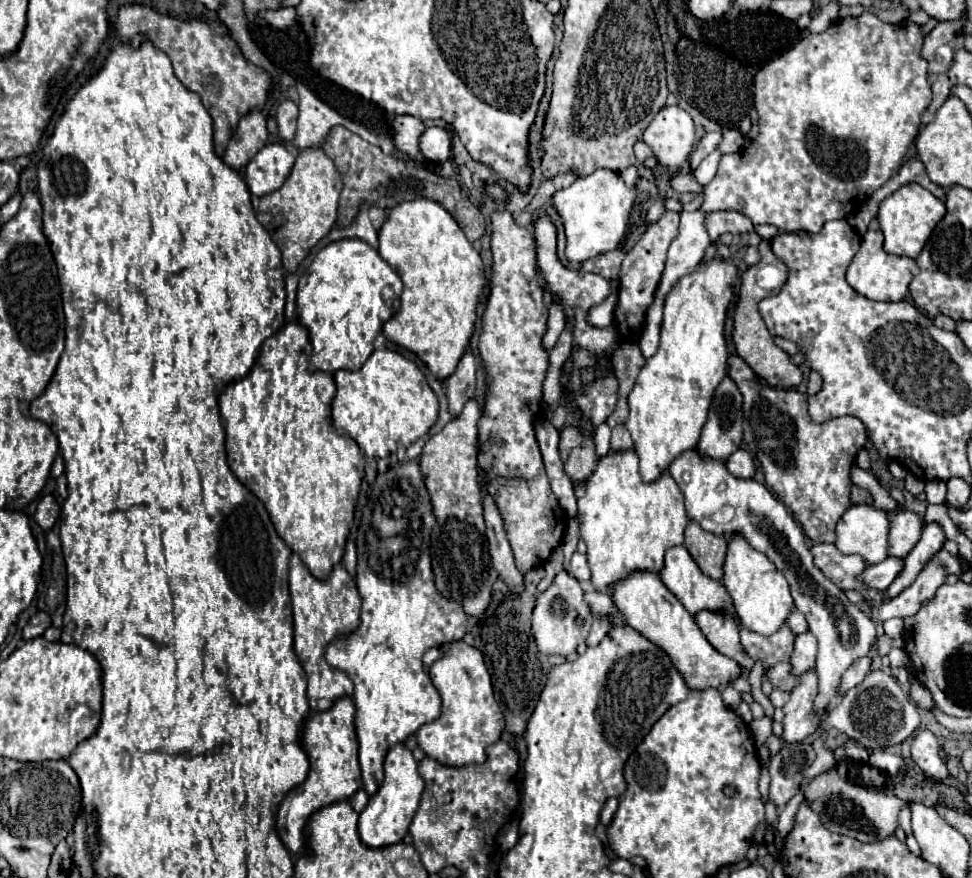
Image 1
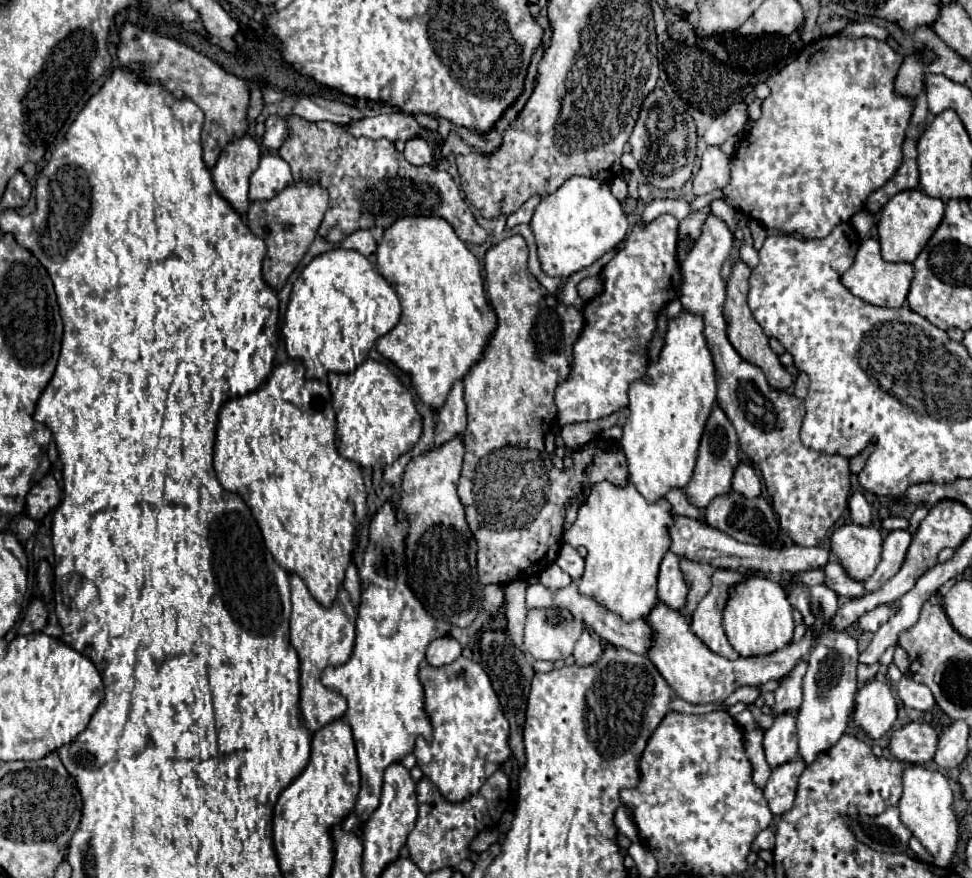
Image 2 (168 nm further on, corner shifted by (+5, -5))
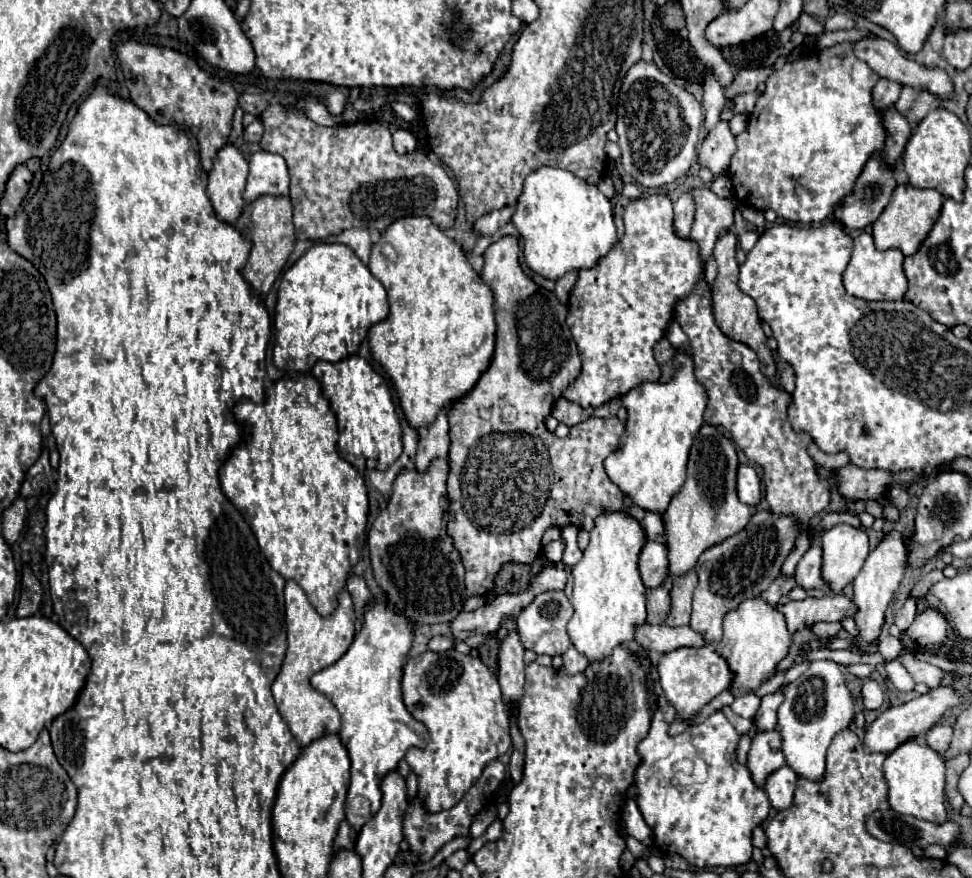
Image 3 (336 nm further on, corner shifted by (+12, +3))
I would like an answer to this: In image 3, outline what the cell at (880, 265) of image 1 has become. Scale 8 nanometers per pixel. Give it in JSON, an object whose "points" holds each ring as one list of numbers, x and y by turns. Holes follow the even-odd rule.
{"points":[[862,232,854,238,854,250,850,264,844,272,844,288,848,294,862,298,862,300,902,300,908,290,908,280,902,270,904,254,896,248,890,250,876,250,874,240,870,234]]}

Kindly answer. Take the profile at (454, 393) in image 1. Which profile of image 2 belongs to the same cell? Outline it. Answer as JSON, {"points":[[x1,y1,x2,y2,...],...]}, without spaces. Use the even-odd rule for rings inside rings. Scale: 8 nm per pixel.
{"points":[[457,380,445,400,445,404,437,410,437,426,435,426,435,444,443,444,451,440,455,434,465,432,467,426,467,412,463,400,463,382]]}

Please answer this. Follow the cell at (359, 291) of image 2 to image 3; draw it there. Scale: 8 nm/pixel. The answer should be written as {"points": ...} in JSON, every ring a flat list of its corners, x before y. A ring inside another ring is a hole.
{"points":[[314,244,304,256,292,264,280,280,276,302,276,346,274,366,284,372,308,372,318,360,338,362,358,352,360,342,368,334,370,326,382,322,388,316,388,300,384,286,370,274,356,254,344,244]]}

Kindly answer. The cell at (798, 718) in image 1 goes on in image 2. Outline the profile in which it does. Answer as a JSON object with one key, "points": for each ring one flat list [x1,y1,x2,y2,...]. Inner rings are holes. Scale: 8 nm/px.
{"points":[[795,710,783,712,775,716,773,726,765,732,763,748,771,768,785,764,799,756,797,748,797,732,795,732]]}

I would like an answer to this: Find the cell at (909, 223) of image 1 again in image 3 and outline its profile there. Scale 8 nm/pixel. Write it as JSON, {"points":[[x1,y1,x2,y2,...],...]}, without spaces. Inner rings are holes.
{"points":[[910,184,896,186,888,206,882,210,880,218,874,222,872,236,874,236,876,248,878,250,898,248,898,250,902,250,904,256,916,254,916,250,924,242,924,238,930,234,936,218,940,216,942,202,944,202,944,196,938,190,930,190,930,188,928,190,920,190,920,188,914,188]]}

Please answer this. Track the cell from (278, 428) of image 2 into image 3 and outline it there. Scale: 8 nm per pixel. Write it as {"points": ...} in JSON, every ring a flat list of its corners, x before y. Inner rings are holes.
{"points":[[312,376,278,380,266,392,266,400,262,404,240,400,234,408,234,416,246,426,248,440,234,448,224,462,220,470,222,492,246,518,258,540,260,552,266,556,270,566,284,576,284,580,300,584,316,612,320,616,328,616,338,606,338,594,344,590,352,566,358,564,368,518,364,480,350,462,340,458,336,450,336,416,330,410,328,400,322,396,320,384]]}

